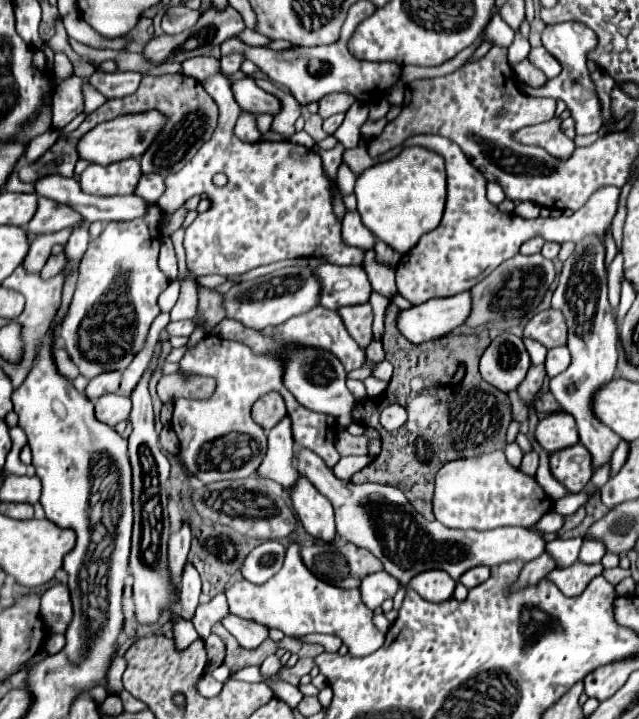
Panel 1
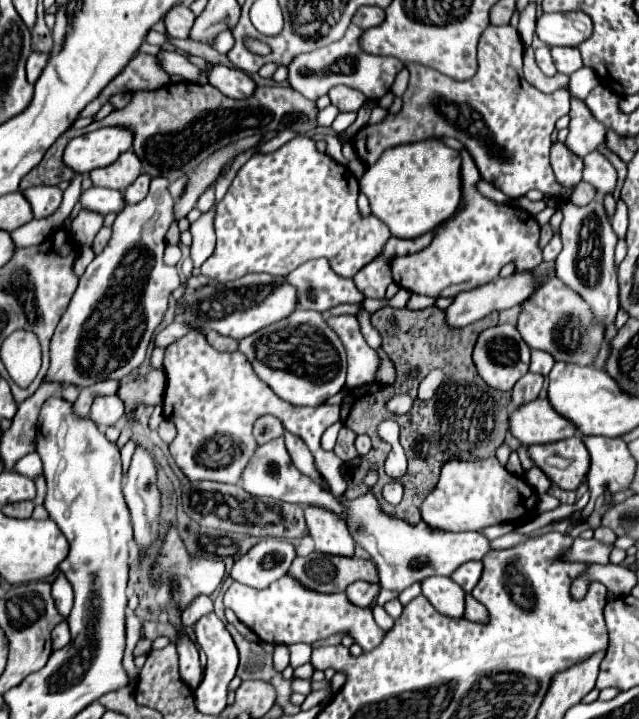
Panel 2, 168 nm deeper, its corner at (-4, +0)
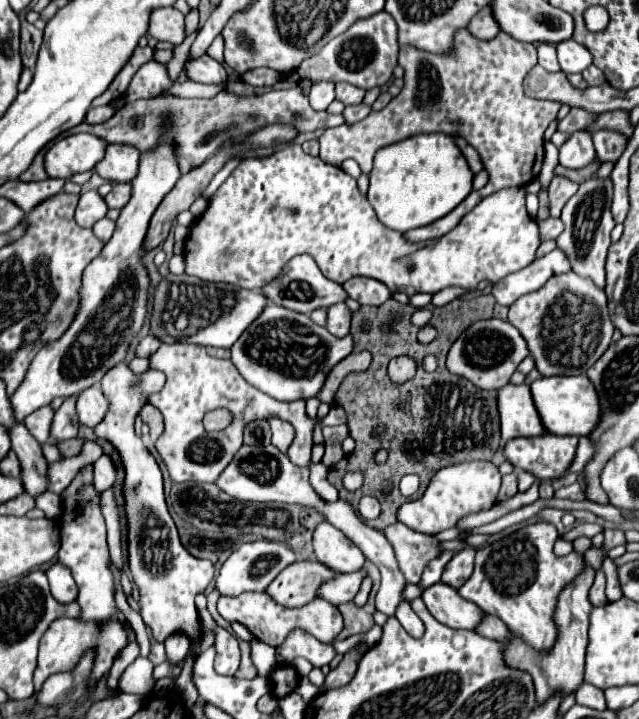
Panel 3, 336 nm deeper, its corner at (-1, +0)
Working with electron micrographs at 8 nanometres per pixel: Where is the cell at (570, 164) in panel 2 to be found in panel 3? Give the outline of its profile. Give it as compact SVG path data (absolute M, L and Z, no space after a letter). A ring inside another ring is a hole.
M554 176L554 180L550 182L548 188L548 198L550 198L550 216L552 218L560 218L560 212L564 208L564 204L576 194L578 184L568 180L566 176Z

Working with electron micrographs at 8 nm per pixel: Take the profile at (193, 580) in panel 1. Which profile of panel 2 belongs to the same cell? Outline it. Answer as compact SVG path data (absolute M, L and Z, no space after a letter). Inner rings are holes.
M199 596L199 598L195 598L195 600L189 604L189 608L183 610L183 614L181 614L181 624L183 624L183 628L195 626L195 622L197 622L201 616L205 616L207 612L211 612L211 608L213 608L213 602L211 602L209 596Z

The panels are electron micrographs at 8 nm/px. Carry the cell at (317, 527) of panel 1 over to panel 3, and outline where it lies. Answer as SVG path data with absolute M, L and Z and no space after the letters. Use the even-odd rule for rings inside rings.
M320 522L314 530L314 554L334 572L358 572L364 564L364 554L352 544L338 528L328 522Z

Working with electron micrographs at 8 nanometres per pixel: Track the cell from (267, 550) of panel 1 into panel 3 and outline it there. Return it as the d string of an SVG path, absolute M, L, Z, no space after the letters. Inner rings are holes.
M256 540L256 542L242 544L222 564L216 578L216 588L220 590L220 594L228 594L228 596L236 596L242 592L264 592L270 586L270 582L292 562L296 562L296 554L282 542Z

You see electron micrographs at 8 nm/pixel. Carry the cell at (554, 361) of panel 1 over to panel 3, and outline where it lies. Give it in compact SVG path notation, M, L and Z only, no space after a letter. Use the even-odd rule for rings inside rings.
M586 374L578 376L546 376L532 386L532 398L544 420L544 426L558 436L588 436L598 426L602 410L598 392Z

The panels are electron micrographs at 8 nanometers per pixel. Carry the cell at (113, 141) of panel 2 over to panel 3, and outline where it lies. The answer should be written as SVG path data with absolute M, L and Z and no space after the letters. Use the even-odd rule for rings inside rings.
M74 134L62 138L46 152L46 172L52 178L64 180L78 172L88 172L104 158L106 148L108 142L92 134Z

